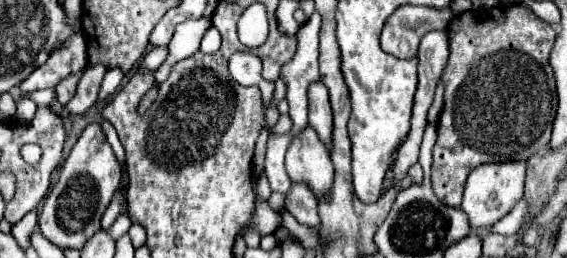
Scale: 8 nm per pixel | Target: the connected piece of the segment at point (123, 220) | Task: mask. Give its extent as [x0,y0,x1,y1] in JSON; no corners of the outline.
[108,212,132,240]

